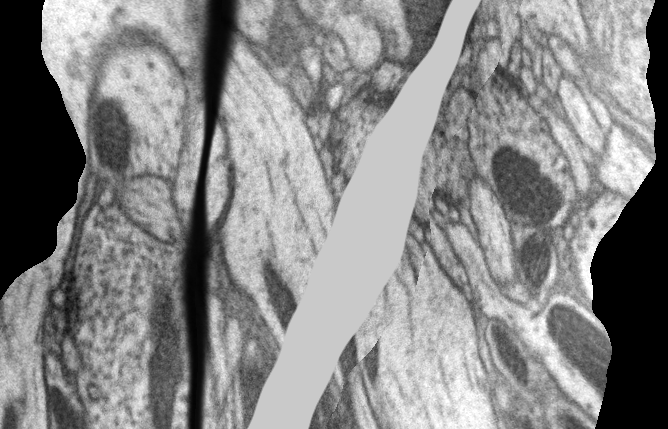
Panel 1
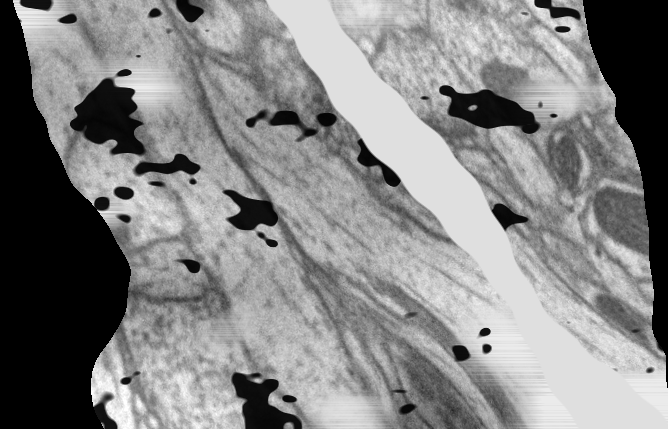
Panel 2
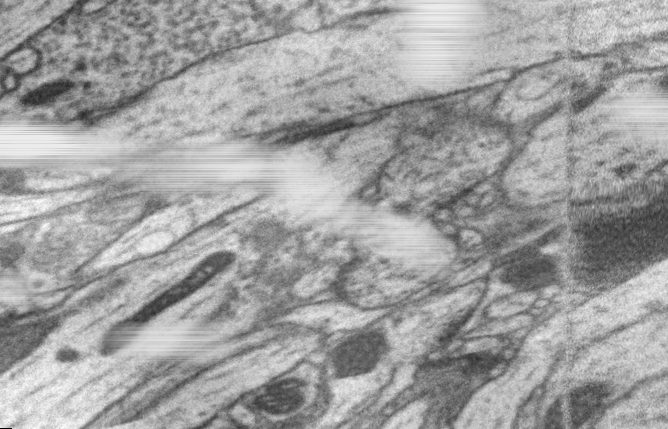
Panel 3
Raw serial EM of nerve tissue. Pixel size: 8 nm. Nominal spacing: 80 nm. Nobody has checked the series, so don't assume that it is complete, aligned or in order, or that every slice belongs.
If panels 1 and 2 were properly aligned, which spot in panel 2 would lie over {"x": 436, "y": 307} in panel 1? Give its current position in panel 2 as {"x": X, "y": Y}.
{"x": 459, "y": 265}

